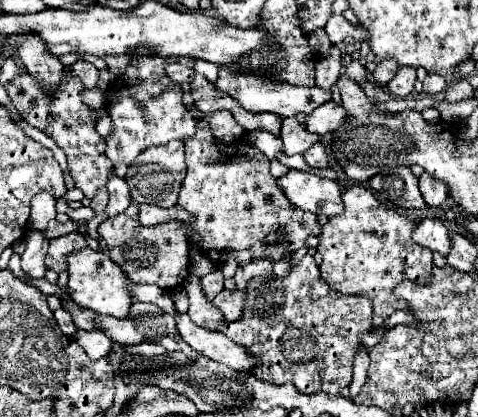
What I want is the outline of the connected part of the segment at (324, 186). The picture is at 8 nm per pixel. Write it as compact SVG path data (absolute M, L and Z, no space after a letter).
M289 169L289 173L277 179L277 185L297 209L311 211L317 215L323 213L327 217L343 213L341 191L333 179Z

